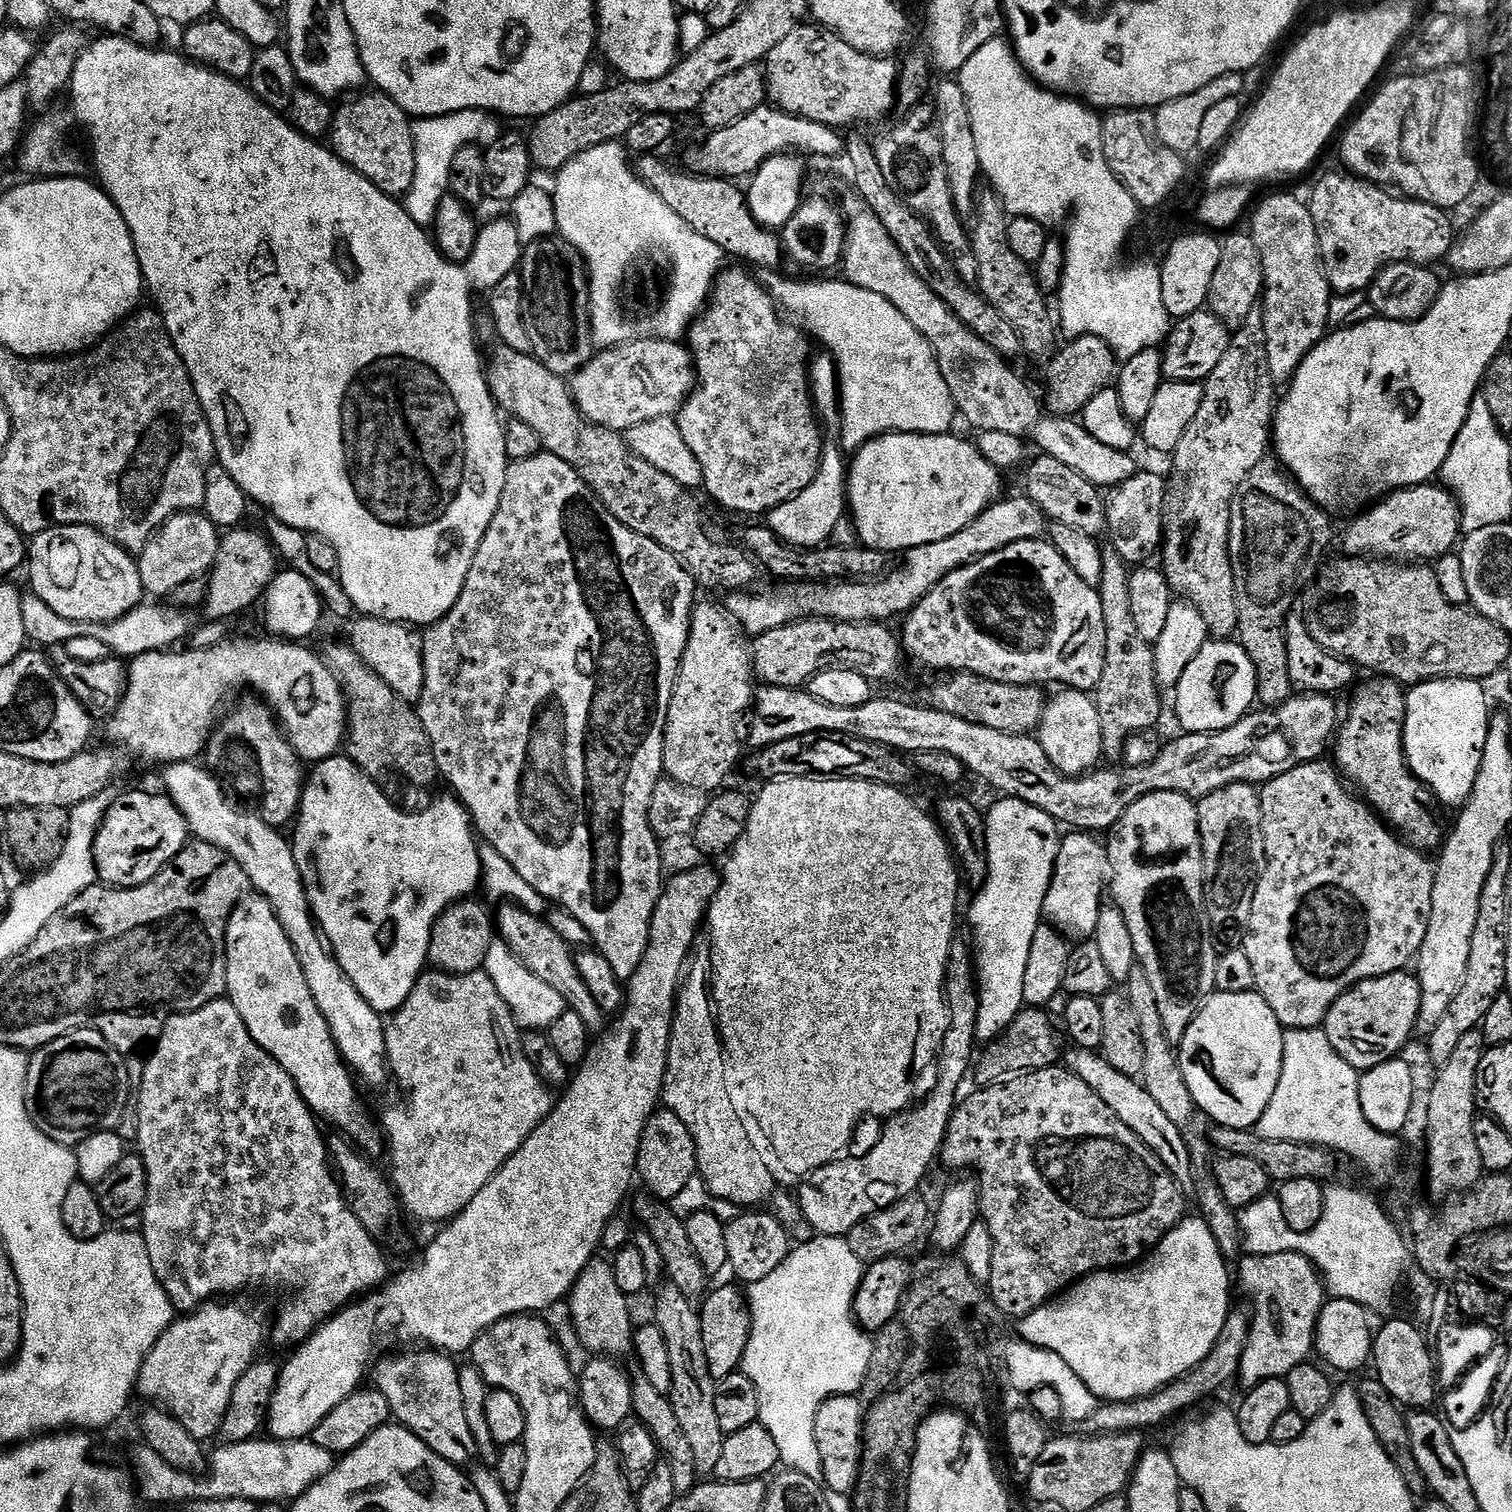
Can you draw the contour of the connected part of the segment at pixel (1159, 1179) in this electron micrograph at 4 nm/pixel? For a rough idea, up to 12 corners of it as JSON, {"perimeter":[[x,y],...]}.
{"perimeter":[[1053,1066],[963,1097],[986,1284],[1029,1316],[1185,1219],[1168,1167]]}

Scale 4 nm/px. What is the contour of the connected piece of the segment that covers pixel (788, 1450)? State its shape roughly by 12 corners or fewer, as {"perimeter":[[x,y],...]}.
{"perimeter":[[816,1234],[747,1285],[742,1371],[780,1464],[823,1481],[814,1418],[864,1385],[865,1265]]}

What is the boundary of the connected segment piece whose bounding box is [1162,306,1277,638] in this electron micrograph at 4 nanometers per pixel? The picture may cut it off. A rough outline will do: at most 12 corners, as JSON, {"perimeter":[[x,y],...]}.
{"perimeter":[[1264,309],[1171,453],[1162,571],[1209,633],[1238,602],[1238,486],[1270,452]]}

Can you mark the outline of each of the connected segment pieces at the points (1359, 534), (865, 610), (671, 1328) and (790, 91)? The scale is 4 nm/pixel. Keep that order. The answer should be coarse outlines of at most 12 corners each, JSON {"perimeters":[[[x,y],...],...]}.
{"perimeters":[[[1429,482],[1361,511],[1343,551],[1435,562],[1462,536],[1460,506]],[[1027,495],[903,553],[878,580],[729,592],[752,638],[809,618],[892,622],[946,574],[1045,535]],[[665,1283],[654,1323],[670,1353],[670,1399],[697,1469],[726,1433],[714,1410],[700,1314]],[[812,22],[763,61],[773,108],[876,124],[898,64]]]}

